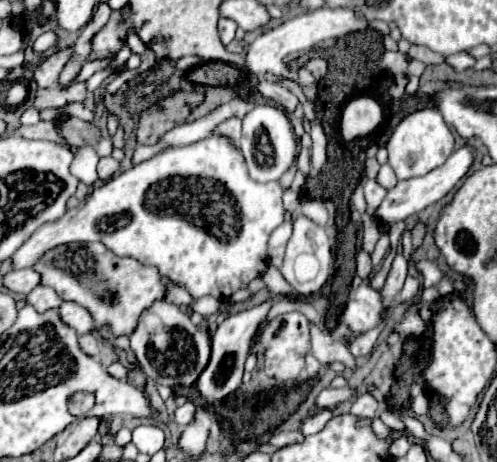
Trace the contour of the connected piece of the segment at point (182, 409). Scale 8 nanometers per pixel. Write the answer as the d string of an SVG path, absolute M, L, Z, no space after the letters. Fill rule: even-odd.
M186 402L186 404L178 406L176 412L174 412L174 422L180 424L180 426L188 424L192 420L192 410L194 410L194 404L192 402Z

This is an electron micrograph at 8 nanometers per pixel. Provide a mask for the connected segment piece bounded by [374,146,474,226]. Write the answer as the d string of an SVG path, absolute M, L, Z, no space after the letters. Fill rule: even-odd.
M462 146L460 150L456 150L442 166L434 168L432 172L424 174L424 176L418 176L418 178L408 178L408 180L400 180L392 190L388 190L384 202L376 208L376 220L374 224L376 226L390 226L392 222L398 222L398 220L404 220L420 210L424 210L426 206L438 202L440 198L444 198L456 184L460 178L464 178L464 174L468 172L468 168L472 166L474 162L474 150L470 146Z

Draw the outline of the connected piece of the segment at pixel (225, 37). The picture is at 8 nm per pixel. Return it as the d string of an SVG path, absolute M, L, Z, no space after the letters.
M220 18L220 40L224 46L228 46L232 42L234 34L236 34L236 22Z

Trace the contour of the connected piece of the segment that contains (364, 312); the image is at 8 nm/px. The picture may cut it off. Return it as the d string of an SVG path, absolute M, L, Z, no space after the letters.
M360 284L356 290L348 294L348 302L344 310L338 314L338 324L344 324L354 334L370 330L378 324L382 314L380 292L372 290L370 284Z

